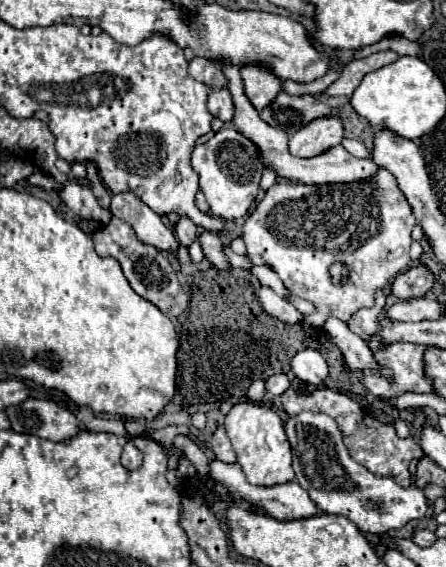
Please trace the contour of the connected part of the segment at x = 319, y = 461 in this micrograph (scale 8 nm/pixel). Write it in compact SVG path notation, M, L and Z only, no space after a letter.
M300 413L296 417L290 417L284 425L288 441L292 445L292 455L294 455L294 473L296 473L296 481L300 483L302 489L308 491L308 495L312 497L312 501L330 515L342 515L346 519L350 519L352 523L358 525L358 529L362 529L364 533L376 533L382 535L390 529L400 529L404 527L408 521L412 519L422 519L428 511L428 503L424 499L424 493L418 485L410 485L410 487L402 487L398 485L392 477L378 477L374 473L370 473L364 465L356 463L350 455L348 449L342 441L342 433L340 427L336 425L336 421L328 415L322 413Z

